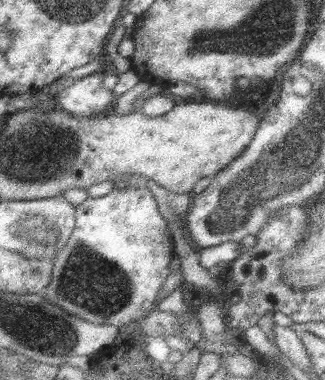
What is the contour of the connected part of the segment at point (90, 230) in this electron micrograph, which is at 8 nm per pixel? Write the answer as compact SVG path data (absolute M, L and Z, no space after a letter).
M129 185L124 188L115 188L113 192L100 198L89 196L89 199L87 199L85 203L77 207L77 211L77 229L75 229L68 245L55 257L55 279L53 279L53 285L45 289L45 299L49 298L53 304L59 304L59 306L65 308L67 312L81 316L81 318L93 323L126 327L133 321L141 319L142 317L146 318L154 309L155 299L157 295L159 295L159 291L161 291L165 279L169 277L169 267L171 267L171 261L173 261L174 258L173 251L175 250L169 223L167 223L167 219L161 215L159 203L157 203L153 191L147 189L147 187L134 188Z

